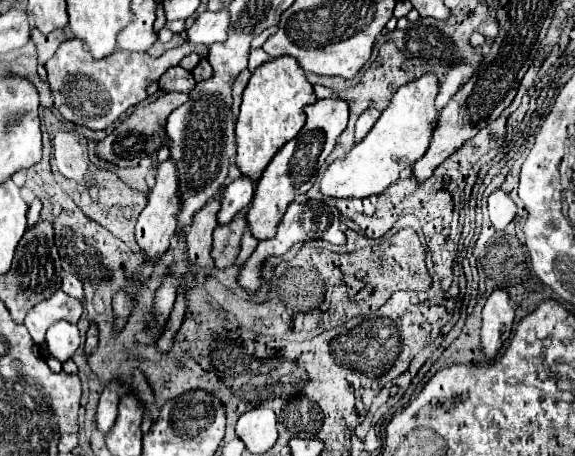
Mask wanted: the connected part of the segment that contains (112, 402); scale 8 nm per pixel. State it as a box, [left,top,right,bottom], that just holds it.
[96,380,118,434]

